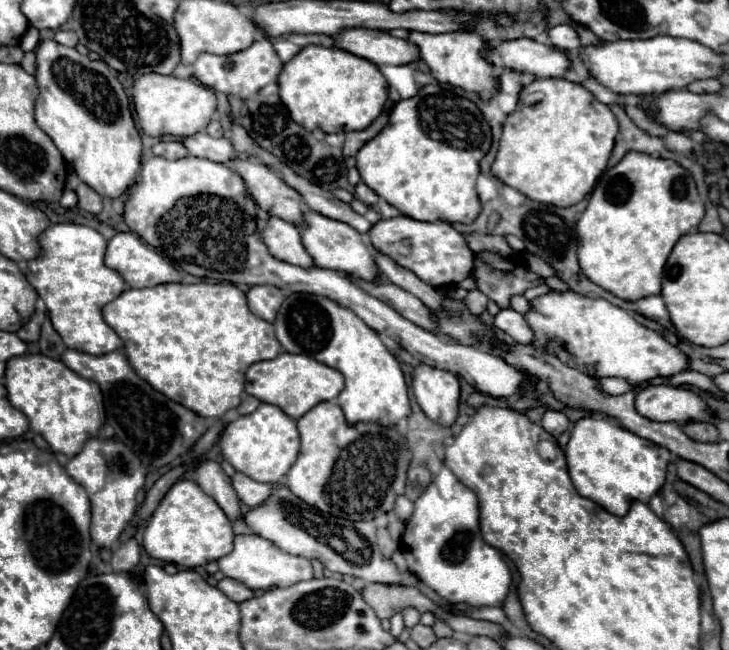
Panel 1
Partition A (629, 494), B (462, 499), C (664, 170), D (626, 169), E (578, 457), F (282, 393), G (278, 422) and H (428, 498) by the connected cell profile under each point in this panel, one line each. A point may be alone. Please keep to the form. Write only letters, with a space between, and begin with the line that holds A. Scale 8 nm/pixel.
A E
B H
C D
F
G

